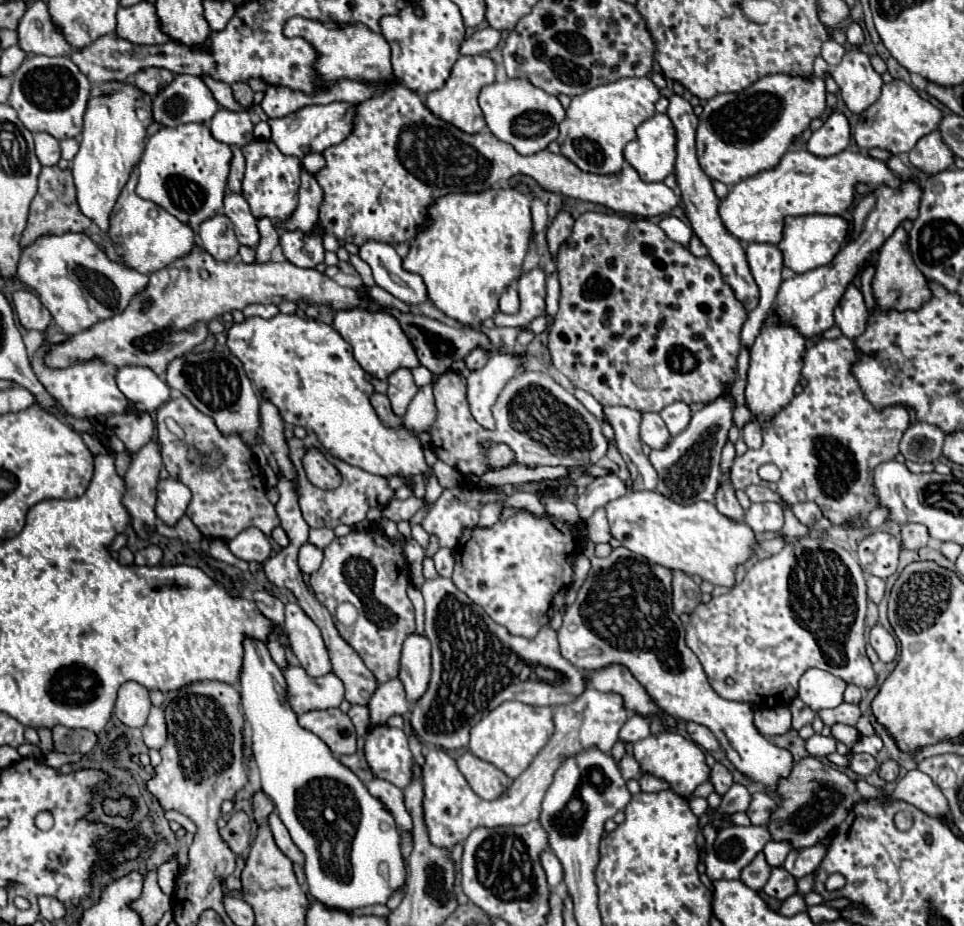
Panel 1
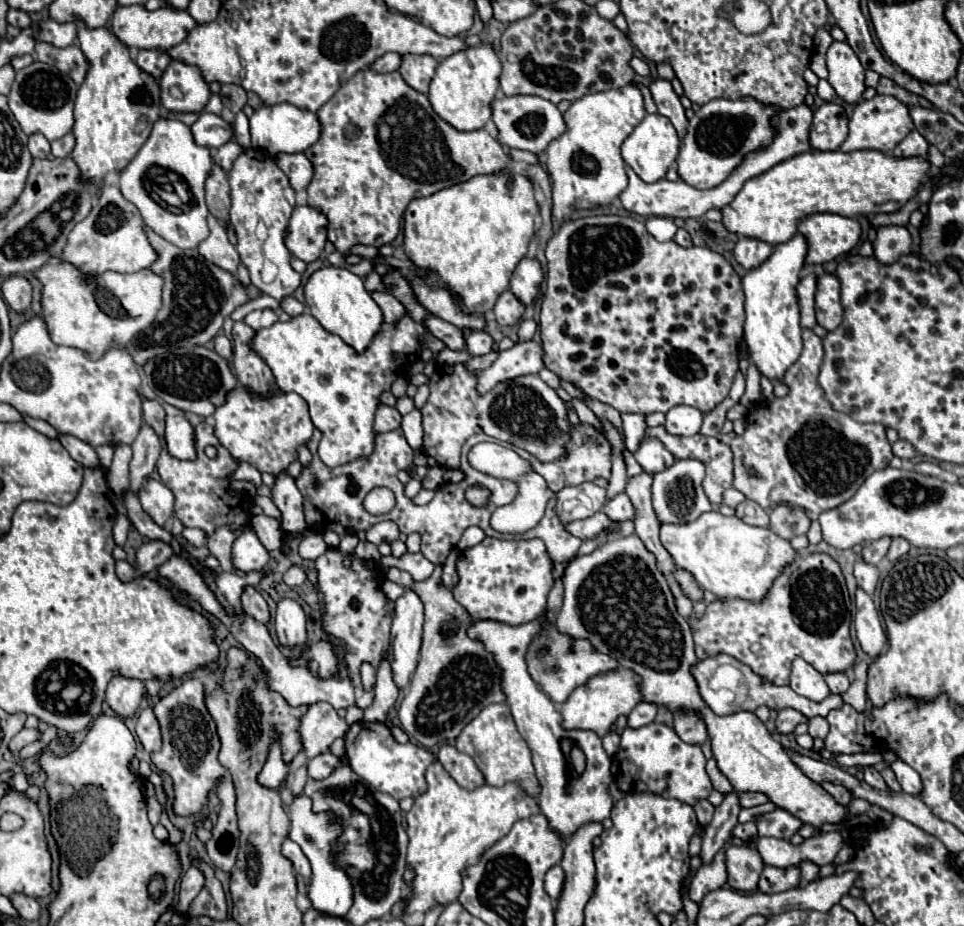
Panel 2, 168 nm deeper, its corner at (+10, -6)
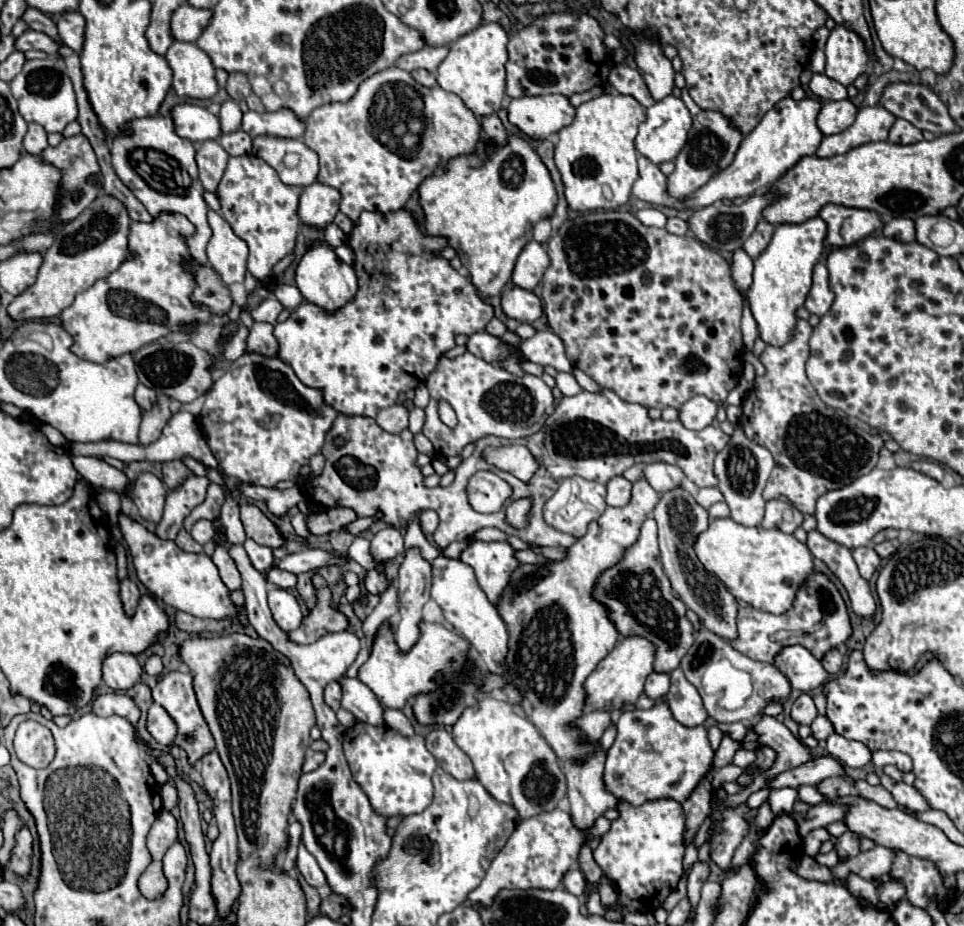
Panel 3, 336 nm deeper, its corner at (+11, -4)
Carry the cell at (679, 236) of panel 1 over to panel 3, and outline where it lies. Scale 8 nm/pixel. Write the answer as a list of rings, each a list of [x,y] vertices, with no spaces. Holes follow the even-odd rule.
[[[648,207],[648,209],[640,209],[636,213],[636,217],[648,225],[648,227],[664,227],[666,225],[666,215],[660,211],[660,209],[654,209],[654,207]]]

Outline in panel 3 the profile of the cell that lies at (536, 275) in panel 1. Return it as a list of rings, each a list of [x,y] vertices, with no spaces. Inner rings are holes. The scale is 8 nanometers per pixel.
[[[532,239],[526,243],[526,247],[522,249],[522,253],[516,259],[512,281],[522,289],[532,291],[540,283],[548,265],[550,265],[550,257],[548,257],[544,245]]]

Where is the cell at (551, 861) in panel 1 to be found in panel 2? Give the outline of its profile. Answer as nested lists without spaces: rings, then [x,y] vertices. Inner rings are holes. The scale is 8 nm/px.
[[[555,865],[545,873],[545,891],[553,901],[557,901],[561,887],[563,887],[563,869],[559,865]]]

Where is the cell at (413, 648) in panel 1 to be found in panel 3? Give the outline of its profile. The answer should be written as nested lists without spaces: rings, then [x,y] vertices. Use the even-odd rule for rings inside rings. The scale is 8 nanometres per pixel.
[[[406,549],[398,569],[400,621],[396,625],[396,643],[408,651],[418,641],[418,623],[422,621],[422,605],[430,599],[432,565],[420,555],[420,549]]]

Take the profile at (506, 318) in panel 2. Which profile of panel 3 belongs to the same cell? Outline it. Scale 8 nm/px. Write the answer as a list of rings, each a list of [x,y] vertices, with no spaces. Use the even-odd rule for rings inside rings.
[[[508,287],[502,291],[502,309],[508,317],[520,323],[534,323],[542,317],[542,301],[532,291],[522,287]]]

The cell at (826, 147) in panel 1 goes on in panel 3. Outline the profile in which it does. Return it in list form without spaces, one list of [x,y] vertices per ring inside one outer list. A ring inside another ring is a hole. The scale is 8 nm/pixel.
[[[850,99],[826,101],[818,115],[818,127],[824,135],[842,133],[844,129],[848,129],[854,123],[856,113],[858,113],[858,109]]]

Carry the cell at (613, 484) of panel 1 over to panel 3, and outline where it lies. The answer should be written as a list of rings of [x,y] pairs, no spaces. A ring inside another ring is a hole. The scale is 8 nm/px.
[[[566,477],[560,483],[558,491],[544,505],[544,521],[558,531],[570,533],[574,537],[582,537],[582,535],[586,535],[588,525],[592,521],[596,521],[602,515],[602,511],[606,509],[604,497],[606,497],[606,487],[604,485],[600,485],[596,481],[582,479],[582,477]]]

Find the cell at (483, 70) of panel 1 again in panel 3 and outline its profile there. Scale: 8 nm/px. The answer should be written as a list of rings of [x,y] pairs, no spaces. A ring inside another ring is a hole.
[[[484,23],[474,31],[462,35],[458,41],[450,45],[448,57],[440,63],[436,71],[438,85],[444,91],[452,91],[458,97],[462,97],[466,107],[476,117],[496,113],[504,101],[504,83],[506,83],[504,65],[508,61],[506,43],[508,43],[508,33],[500,23]]]

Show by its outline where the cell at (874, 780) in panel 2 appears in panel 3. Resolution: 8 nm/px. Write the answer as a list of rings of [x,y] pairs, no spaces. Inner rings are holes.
[[[880,775],[880,779],[882,779],[882,785],[894,795],[898,805],[906,805],[912,811],[928,811],[930,809],[930,805],[926,803],[926,799],[922,799],[922,795],[918,795],[918,789],[914,785],[894,781],[888,775]]]

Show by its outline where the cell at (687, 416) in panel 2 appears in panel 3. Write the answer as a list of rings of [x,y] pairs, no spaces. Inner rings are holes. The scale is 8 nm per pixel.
[[[698,395],[680,407],[680,421],[688,429],[702,429],[716,419],[716,411],[718,411],[718,403],[706,399],[704,395]]]

